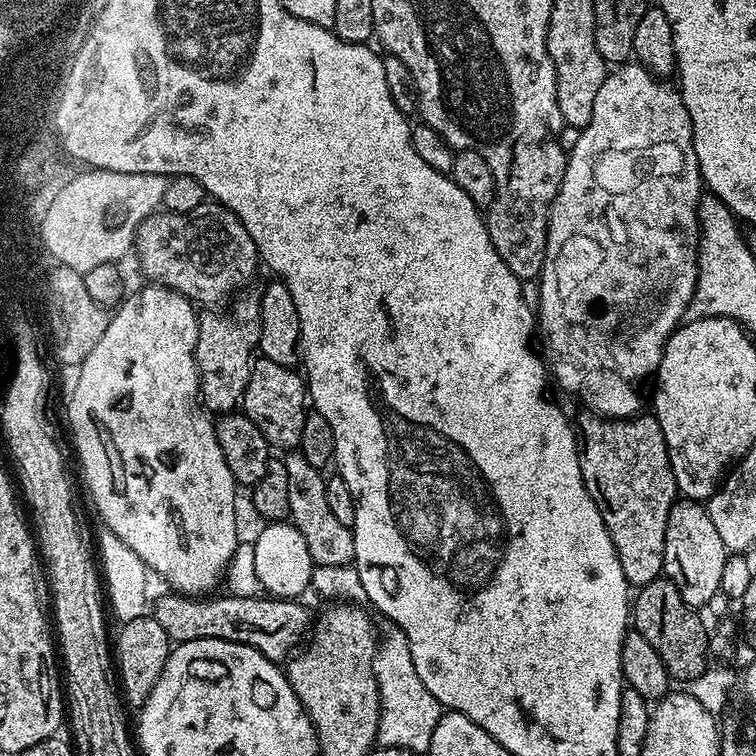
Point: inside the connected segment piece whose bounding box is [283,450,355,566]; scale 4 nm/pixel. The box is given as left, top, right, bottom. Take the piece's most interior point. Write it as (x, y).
(330, 543)

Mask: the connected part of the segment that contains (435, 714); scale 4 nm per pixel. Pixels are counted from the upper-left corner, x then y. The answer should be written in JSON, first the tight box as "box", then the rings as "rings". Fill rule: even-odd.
{"box":[372,622,442,754],"rings":[[[384,622],[379,625],[372,669],[380,695],[377,745],[380,748],[401,748],[413,754],[427,753],[430,738],[434,738],[434,726],[438,726],[442,709],[438,698],[434,698],[434,694],[426,690],[422,678],[418,678],[418,670],[414,670],[414,658],[410,658],[408,639],[399,623]]]}

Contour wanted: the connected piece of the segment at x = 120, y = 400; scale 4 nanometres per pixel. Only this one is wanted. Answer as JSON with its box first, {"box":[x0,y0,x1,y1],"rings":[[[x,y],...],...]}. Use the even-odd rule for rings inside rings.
{"box":[68,286,238,598],"rings":[[[147,286],[141,292],[127,297],[119,308],[111,313],[106,332],[99,338],[94,350],[79,366],[80,377],[72,388],[72,397],[68,400],[68,424],[72,427],[72,436],[76,439],[76,452],[80,455],[80,468],[84,471],[84,480],[88,483],[88,492],[92,502],[104,519],[103,527],[112,531],[138,554],[149,573],[161,576],[169,584],[173,593],[193,598],[203,597],[216,583],[225,579],[232,555],[236,553],[236,491],[238,485],[230,466],[226,466],[222,446],[218,446],[216,426],[213,417],[200,401],[200,369],[196,367],[196,339],[200,322],[197,309],[185,296],[173,288]]]}

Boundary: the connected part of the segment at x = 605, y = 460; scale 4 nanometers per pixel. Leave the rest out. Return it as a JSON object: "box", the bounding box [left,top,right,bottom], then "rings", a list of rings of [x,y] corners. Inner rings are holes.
{"box":[578,414,678,586],"rings":[[[587,414],[578,420],[579,436],[578,447],[580,450],[580,465],[582,466],[582,478],[586,490],[590,494],[590,498],[594,498],[594,502],[600,507],[602,518],[606,522],[606,526],[610,530],[610,538],[614,542],[614,550],[618,550],[618,558],[622,562],[622,574],[626,574],[629,585],[639,586],[648,584],[651,580],[661,579],[664,570],[664,543],[666,542],[666,522],[670,518],[670,510],[672,505],[678,499],[676,491],[676,479],[674,478],[674,470],[670,466],[670,454],[666,446],[666,438],[662,434],[659,422],[656,421],[655,415],[637,414],[631,418],[605,418],[599,414]]]}

